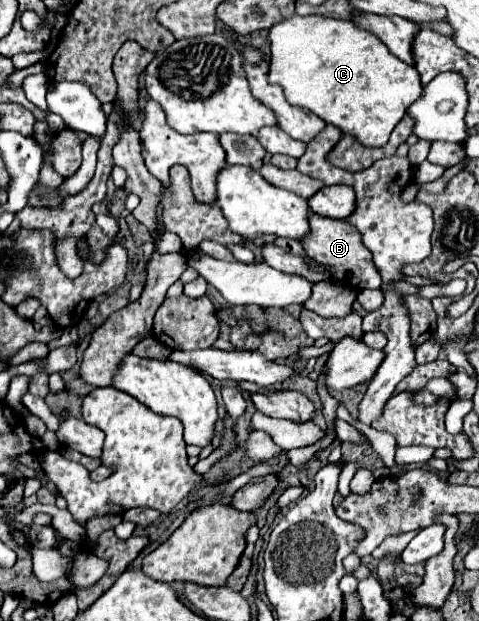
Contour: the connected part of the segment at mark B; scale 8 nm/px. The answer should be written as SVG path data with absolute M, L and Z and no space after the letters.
M310 213L308 219L310 219L310 233L306 237L302 237L300 243L302 243L304 251L316 263L326 265L334 279L344 281L354 289L380 289L382 277L372 263L370 251L366 247L362 247L360 235L358 235L358 231L354 231L354 227L350 227L350 223L346 223L342 219L320 217L316 213Z

